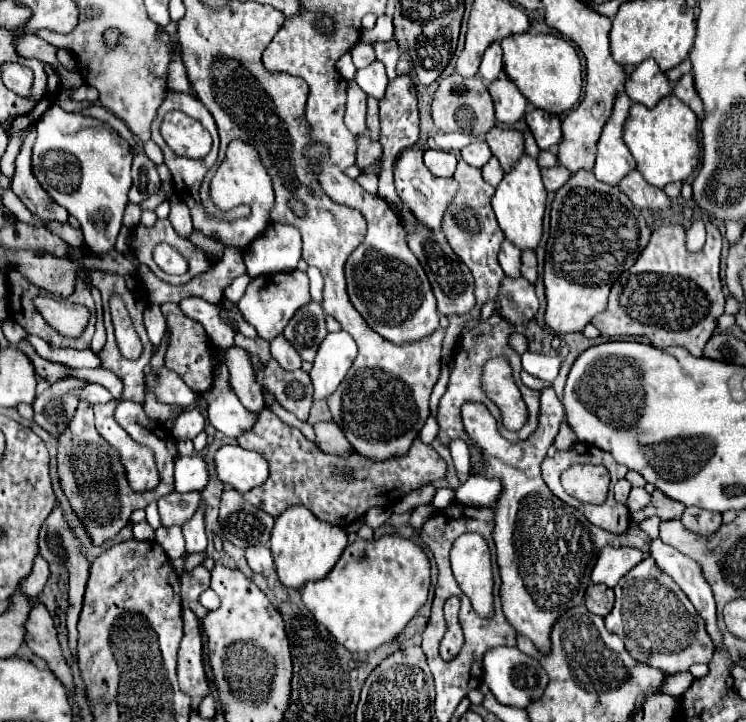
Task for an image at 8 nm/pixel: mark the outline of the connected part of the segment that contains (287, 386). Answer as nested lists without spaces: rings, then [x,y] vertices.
[[[269,359],[255,373],[255,377],[261,387],[265,385],[265,389],[273,391],[281,407],[297,415],[301,421],[307,421],[309,409],[313,405],[313,387],[309,373],[305,373],[303,369],[285,371],[275,359]]]

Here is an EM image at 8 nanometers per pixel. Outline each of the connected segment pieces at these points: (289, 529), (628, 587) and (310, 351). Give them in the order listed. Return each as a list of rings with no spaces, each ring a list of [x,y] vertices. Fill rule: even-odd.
[[[293,505],[283,515],[275,519],[275,527],[271,531],[271,551],[275,559],[275,569],[279,573],[279,581],[285,587],[299,589],[309,581],[323,579],[339,561],[339,555],[347,547],[345,529],[335,527],[331,523],[323,523],[311,515],[311,511],[303,505]]]
[[[651,557],[643,559],[637,567],[633,567],[617,585],[615,585],[615,607],[613,611],[605,617],[605,627],[611,631],[611,633],[617,633],[627,651],[633,655],[633,659],[637,659],[639,663],[647,663],[655,669],[663,669],[665,675],[675,675],[675,673],[681,673],[681,671],[689,671],[689,667],[693,663],[709,663],[711,661],[711,655],[713,655],[713,641],[711,637],[707,635],[707,629],[705,629],[705,623],[703,619],[699,617],[699,613],[695,611],[693,603],[687,599],[687,595],[681,591],[681,587],[665,573],[661,571],[659,567],[655,567],[655,561]],[[623,615],[631,615],[631,623],[621,623]]]
[[[315,301],[301,307],[283,331],[283,337],[299,351],[301,359],[309,363],[313,363],[319,343],[325,339],[325,335],[325,313],[321,309],[321,303]]]

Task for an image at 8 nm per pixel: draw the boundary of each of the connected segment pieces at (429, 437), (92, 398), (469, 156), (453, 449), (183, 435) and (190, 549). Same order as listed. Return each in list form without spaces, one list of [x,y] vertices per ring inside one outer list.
[[[429,415],[429,417],[427,417],[427,423],[423,425],[423,429],[421,429],[421,433],[419,433],[419,437],[421,437],[425,443],[433,443],[437,431],[439,431],[437,419],[435,419],[433,415]]]
[[[91,383],[91,385],[87,385],[83,391],[79,391],[79,399],[87,399],[89,403],[109,403],[109,401],[113,401],[113,397],[111,397],[111,393],[105,389],[105,387],[101,387],[101,385],[95,385],[95,383]]]
[[[477,139],[473,143],[469,143],[463,151],[461,151],[461,157],[465,159],[465,163],[473,165],[473,167],[483,167],[489,159],[491,159],[491,149],[489,145],[483,141],[483,139]]]
[[[460,439],[449,444],[452,461],[460,483],[464,483],[470,475],[470,452],[467,444]]]
[[[185,411],[177,417],[173,435],[175,439],[195,439],[205,429],[205,417],[199,411]]]
[[[199,501],[197,511],[193,513],[191,519],[187,519],[187,523],[181,525],[183,529],[183,537],[187,543],[187,553],[199,553],[207,549],[207,535],[205,535],[205,505],[203,501]]]

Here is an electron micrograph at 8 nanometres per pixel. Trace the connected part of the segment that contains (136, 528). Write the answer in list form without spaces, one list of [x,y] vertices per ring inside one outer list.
[[[147,521],[133,525],[133,535],[135,535],[139,541],[155,541],[155,531],[151,529],[151,525],[149,525]]]

